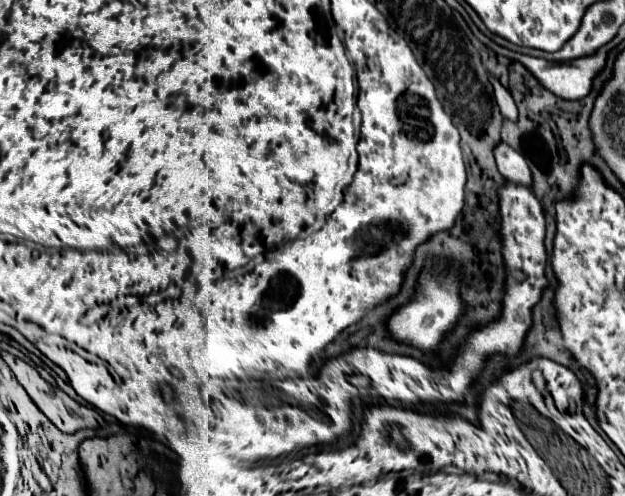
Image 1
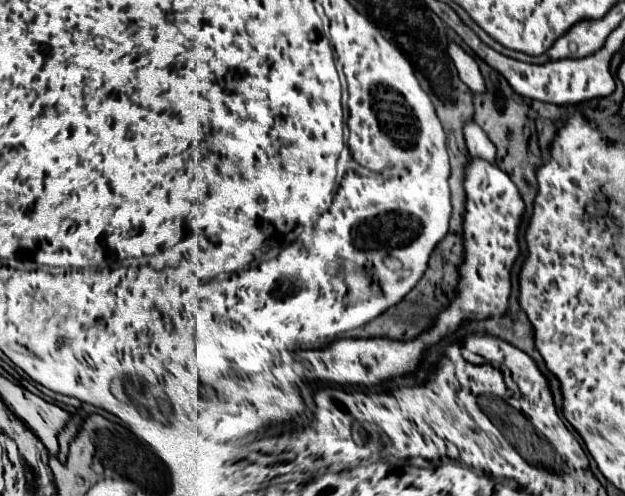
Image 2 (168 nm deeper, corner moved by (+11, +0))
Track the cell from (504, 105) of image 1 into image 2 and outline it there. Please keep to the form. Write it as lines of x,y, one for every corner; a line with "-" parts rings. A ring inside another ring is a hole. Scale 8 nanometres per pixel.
450,41
448,55
450,55
450,59
454,61
454,65
456,65
456,69
458,69
460,79
462,79
474,93
484,95
484,93
486,93
486,85
484,85
484,77
482,77
482,73
480,73
480,69
478,69
478,63
476,63
462,47
458,47
458,45
452,43
452,41

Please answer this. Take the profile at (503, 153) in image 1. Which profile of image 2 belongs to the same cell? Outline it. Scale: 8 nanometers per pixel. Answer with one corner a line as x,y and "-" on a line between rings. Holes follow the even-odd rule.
472,121
466,123
464,127
464,137
466,137
466,145
468,145
468,153
472,157
484,159
488,163
496,163
496,145
492,145
492,141
482,133
482,129

